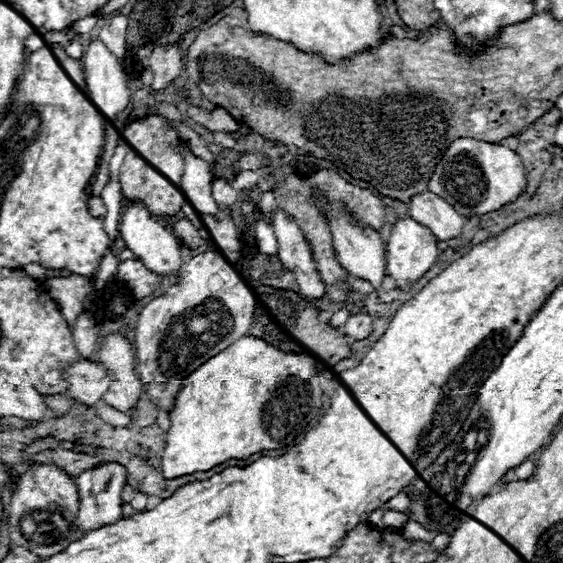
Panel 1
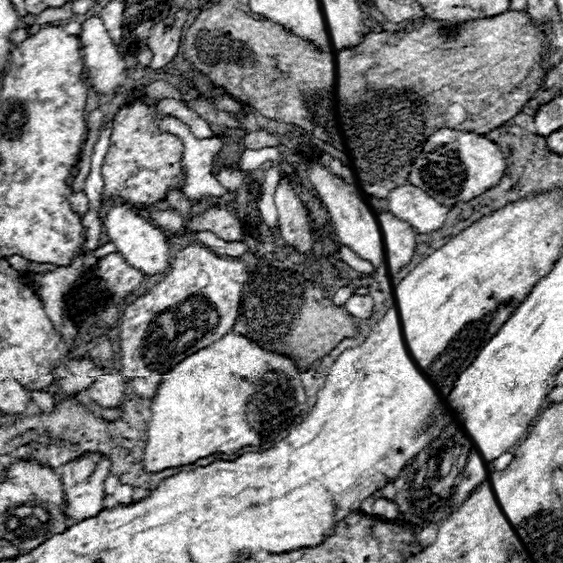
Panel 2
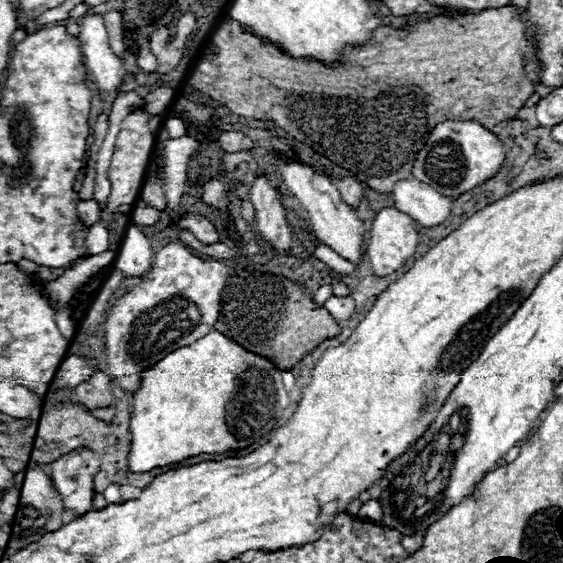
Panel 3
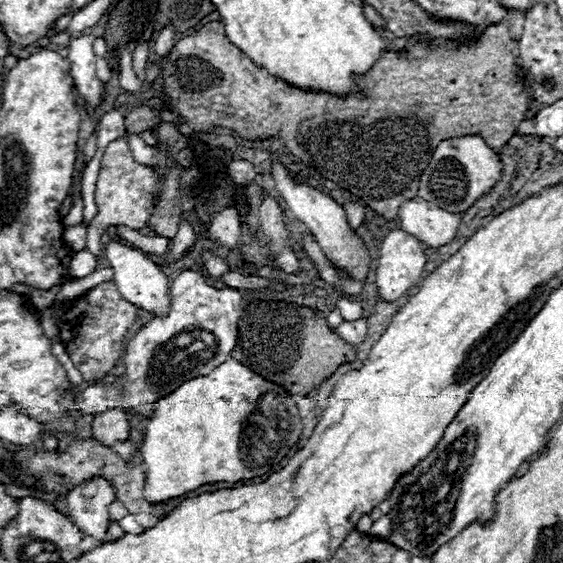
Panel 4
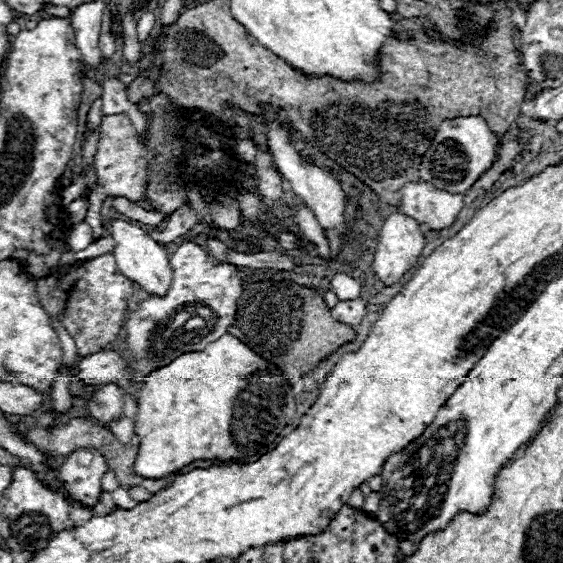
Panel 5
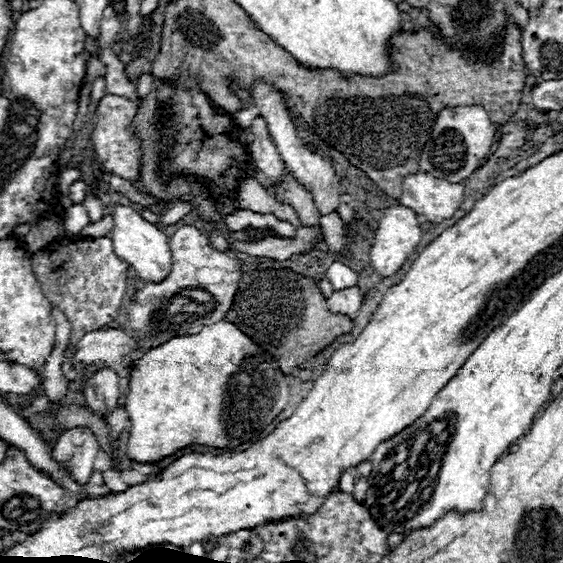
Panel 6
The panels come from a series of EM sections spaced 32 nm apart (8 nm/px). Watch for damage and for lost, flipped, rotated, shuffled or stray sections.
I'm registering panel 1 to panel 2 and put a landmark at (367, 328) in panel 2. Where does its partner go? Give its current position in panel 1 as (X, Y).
(365, 348)

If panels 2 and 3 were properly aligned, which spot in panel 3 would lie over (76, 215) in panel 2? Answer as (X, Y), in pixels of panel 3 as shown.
(85, 221)

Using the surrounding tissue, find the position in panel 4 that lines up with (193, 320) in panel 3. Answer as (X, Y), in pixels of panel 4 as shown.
(209, 349)

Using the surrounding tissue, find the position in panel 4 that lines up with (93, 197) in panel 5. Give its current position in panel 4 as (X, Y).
(93, 225)

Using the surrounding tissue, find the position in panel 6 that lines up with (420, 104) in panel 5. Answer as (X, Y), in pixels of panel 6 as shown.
(422, 95)

